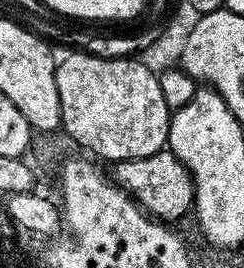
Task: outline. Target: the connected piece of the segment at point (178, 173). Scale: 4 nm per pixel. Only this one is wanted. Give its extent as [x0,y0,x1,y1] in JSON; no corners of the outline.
[112,150,194,222]

